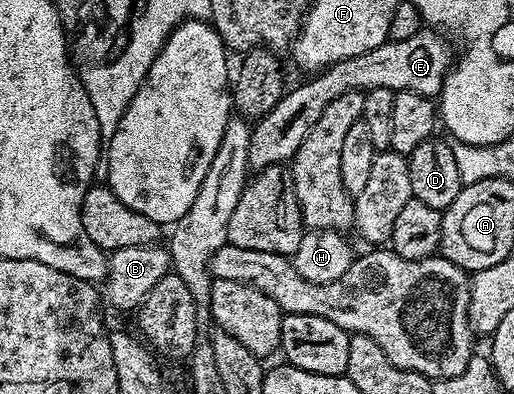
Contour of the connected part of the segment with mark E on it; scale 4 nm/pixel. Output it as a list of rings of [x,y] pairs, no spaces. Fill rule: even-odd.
[[[419,31],[416,35],[412,35],[412,39],[403,41],[387,39],[380,47],[376,47],[364,55],[335,61],[333,65],[315,72],[311,76],[314,77],[311,81],[306,81],[303,85],[296,86],[295,89],[287,88],[276,103],[276,107],[272,107],[272,111],[257,118],[256,124],[253,126],[248,143],[249,168],[257,171],[269,165],[281,165],[289,162],[296,155],[300,143],[304,143],[308,131],[312,131],[312,127],[316,127],[316,119],[320,119],[320,115],[324,115],[324,107],[328,107],[328,103],[332,103],[332,99],[340,99],[340,95],[345,93],[357,93],[374,88],[390,88],[404,93],[419,93],[431,99],[437,98],[441,94],[442,84],[452,64],[452,53],[450,57],[450,49],[446,44],[448,44],[447,38],[434,31]]]

